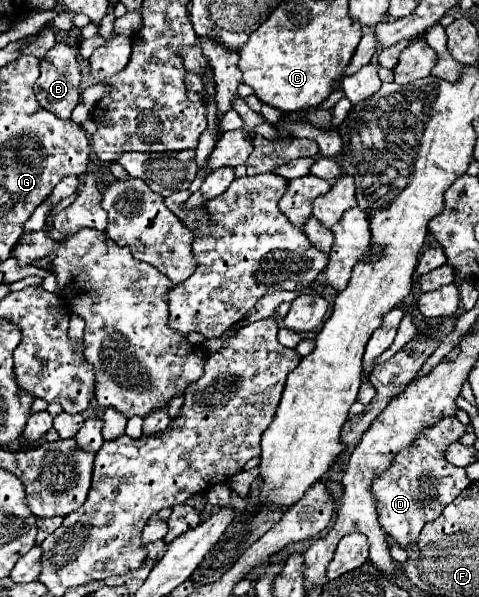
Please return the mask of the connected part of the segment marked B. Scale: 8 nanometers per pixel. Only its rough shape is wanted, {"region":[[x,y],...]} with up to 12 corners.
{"region":[[63,37],[41,59],[33,93],[57,117],[79,103],[77,45]]}

